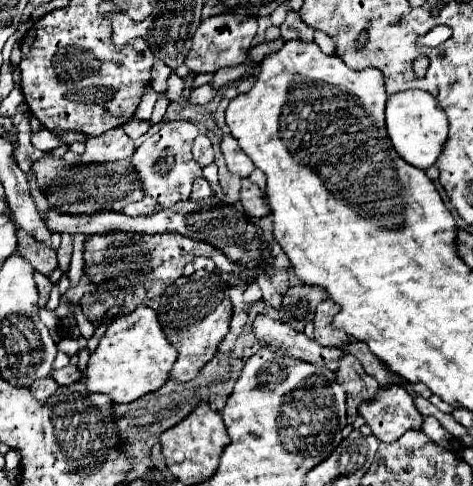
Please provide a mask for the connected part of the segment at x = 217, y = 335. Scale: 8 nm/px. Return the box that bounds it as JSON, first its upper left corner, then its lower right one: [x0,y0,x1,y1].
[159,273,233,381]

